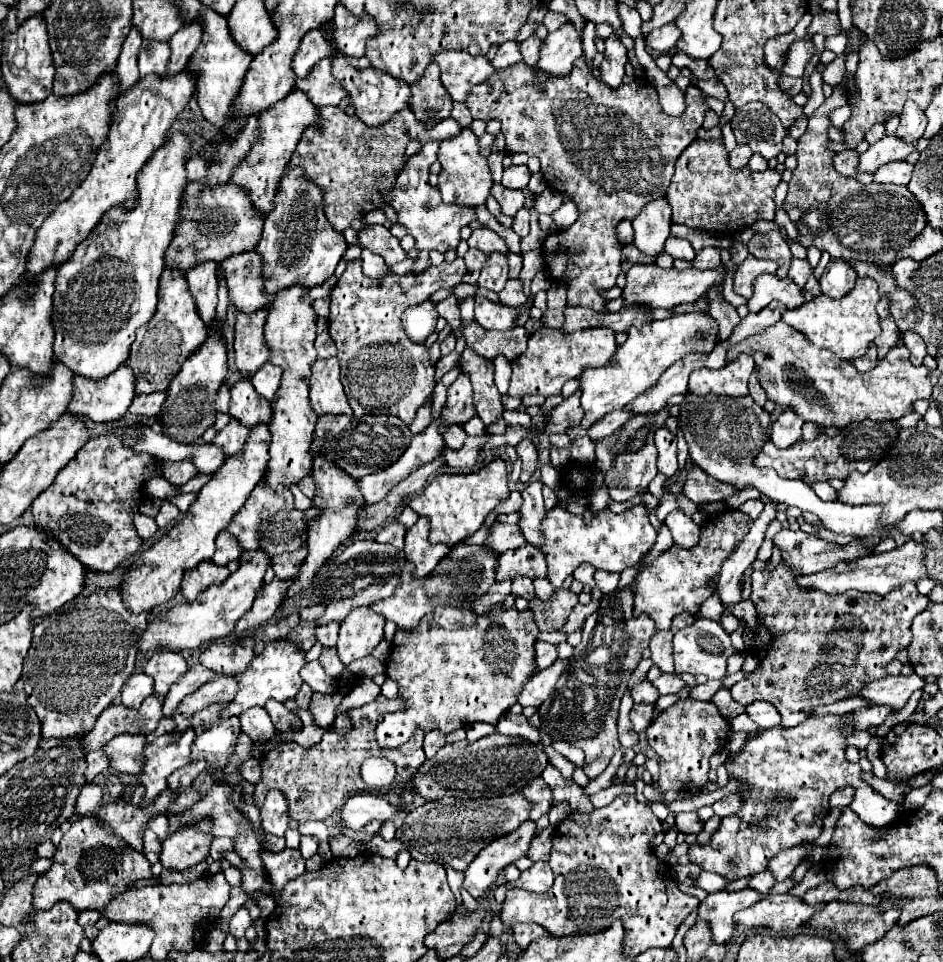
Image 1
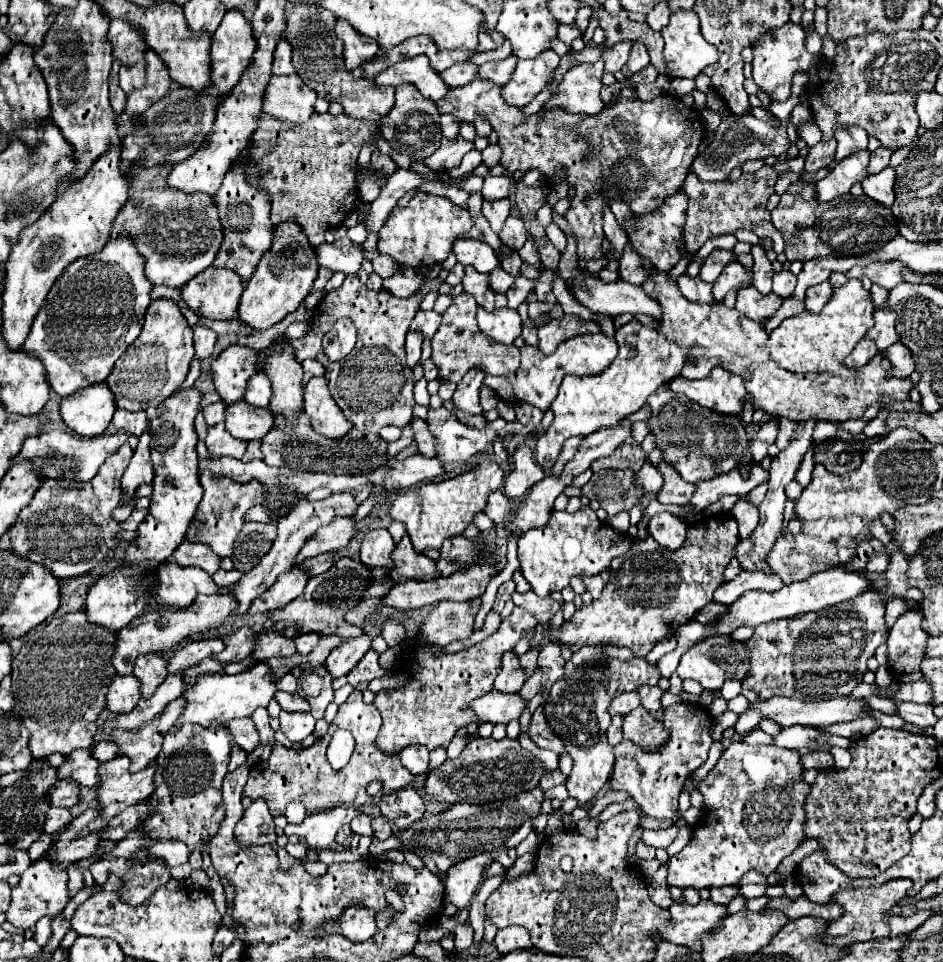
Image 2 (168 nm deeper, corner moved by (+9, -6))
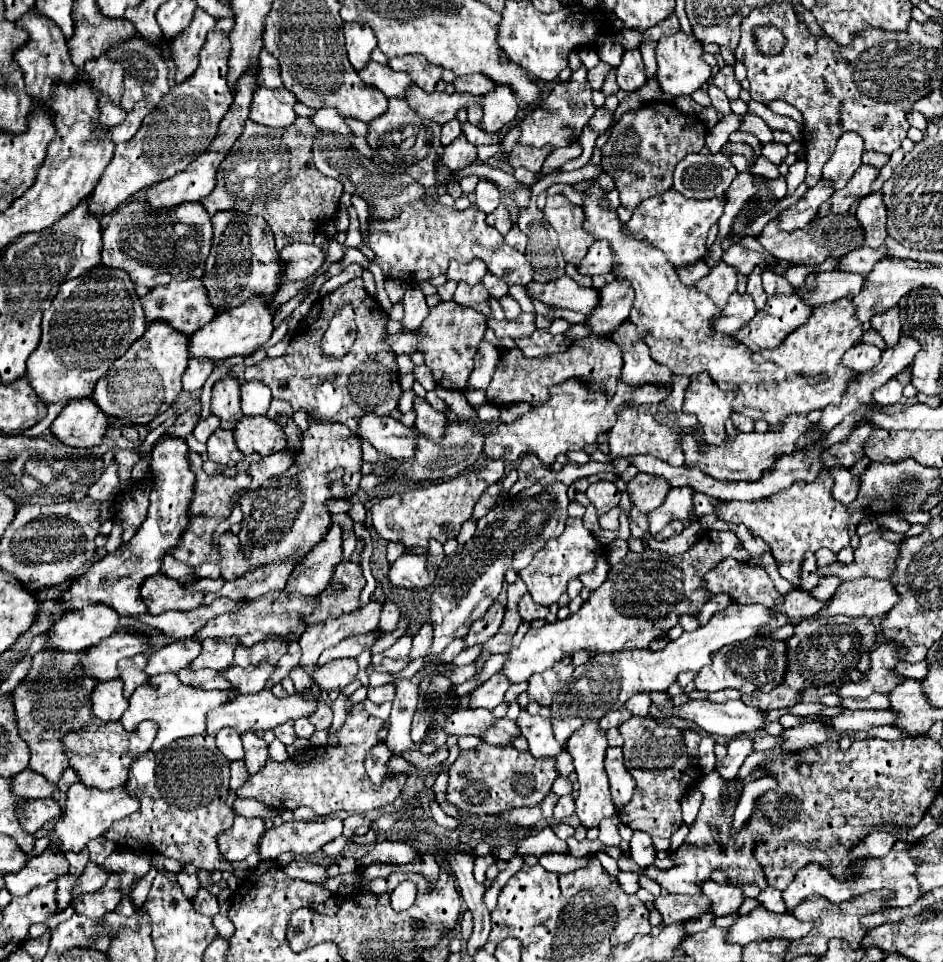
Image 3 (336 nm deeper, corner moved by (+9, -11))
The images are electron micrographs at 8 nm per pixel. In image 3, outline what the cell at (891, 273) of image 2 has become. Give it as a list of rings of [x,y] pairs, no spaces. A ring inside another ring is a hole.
[[[830,271],[830,273],[818,273],[816,275],[816,291],[808,293],[802,287],[796,289],[796,293],[802,299],[810,299],[810,303],[816,307],[818,303],[832,303],[836,299],[858,295],[864,287],[864,277],[856,273],[844,273],[844,271]]]

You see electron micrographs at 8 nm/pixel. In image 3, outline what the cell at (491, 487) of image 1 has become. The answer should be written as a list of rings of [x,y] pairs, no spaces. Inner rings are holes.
[[[486,461],[482,467],[464,471],[462,475],[450,481],[380,499],[372,505],[372,525],[386,541],[402,541],[406,547],[428,547],[430,539],[446,543],[450,537],[456,537],[460,533],[462,523],[472,517],[472,509],[486,491],[486,487],[502,479],[504,461]]]

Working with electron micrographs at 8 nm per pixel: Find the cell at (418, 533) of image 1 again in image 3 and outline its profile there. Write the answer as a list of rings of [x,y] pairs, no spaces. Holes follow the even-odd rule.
[[[404,551],[390,567],[388,579],[394,587],[422,589],[432,585],[432,575],[426,569],[426,555],[414,555]]]

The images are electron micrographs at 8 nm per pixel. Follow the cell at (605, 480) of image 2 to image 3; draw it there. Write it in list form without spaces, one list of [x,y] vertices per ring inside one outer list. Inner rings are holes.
[[[596,481],[586,489],[590,503],[596,507],[598,515],[608,513],[620,505],[620,491],[612,481]]]

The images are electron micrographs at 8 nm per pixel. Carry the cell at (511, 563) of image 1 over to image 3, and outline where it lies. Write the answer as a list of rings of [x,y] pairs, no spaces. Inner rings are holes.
[[[370,601],[366,607],[356,609],[338,619],[328,619],[326,623],[308,625],[308,631],[304,631],[304,635],[298,641],[302,647],[300,665],[306,669],[306,673],[312,673],[312,667],[316,665],[316,659],[324,649],[338,645],[342,639],[350,635],[376,631],[380,613],[382,613],[382,603]]]

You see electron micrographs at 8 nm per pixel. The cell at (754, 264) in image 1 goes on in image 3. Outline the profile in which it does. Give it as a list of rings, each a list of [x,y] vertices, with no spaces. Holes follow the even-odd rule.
[[[720,261],[714,269],[710,269],[706,279],[698,283],[698,289],[704,291],[716,303],[716,307],[722,309],[726,307],[730,295],[736,291],[736,283],[736,271],[732,271],[732,267]]]

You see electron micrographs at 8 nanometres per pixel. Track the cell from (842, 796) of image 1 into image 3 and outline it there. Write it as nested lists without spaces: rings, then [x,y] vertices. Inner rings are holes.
[[[764,889],[760,895],[758,895],[758,901],[770,909],[770,911],[786,911],[786,903],[782,901],[782,891],[776,891],[776,889]]]

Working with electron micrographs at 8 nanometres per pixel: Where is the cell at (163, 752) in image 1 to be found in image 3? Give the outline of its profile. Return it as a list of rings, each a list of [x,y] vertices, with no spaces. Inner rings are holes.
[[[80,781],[74,783],[68,789],[68,799],[66,799],[64,815],[60,817],[60,821],[54,827],[54,835],[62,843],[60,851],[64,851],[64,853],[66,851],[80,853],[90,839],[96,839],[96,837],[104,835],[114,821],[128,817],[136,809],[140,809],[140,801],[128,793],[126,785],[102,791],[102,789],[96,789],[96,787],[86,787]]]

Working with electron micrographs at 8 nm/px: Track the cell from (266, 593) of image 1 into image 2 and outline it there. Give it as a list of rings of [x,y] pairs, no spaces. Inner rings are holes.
[[[292,568],[288,574],[280,574],[276,584],[268,588],[260,598],[256,598],[248,610],[248,614],[264,614],[278,608],[284,608],[300,594],[304,594],[310,572],[302,568]]]

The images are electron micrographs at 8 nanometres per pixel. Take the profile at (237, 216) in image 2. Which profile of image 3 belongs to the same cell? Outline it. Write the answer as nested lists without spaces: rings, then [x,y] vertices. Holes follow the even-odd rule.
[[[218,211],[212,217],[212,227],[212,255],[208,257],[206,273],[202,277],[212,307],[216,307],[220,313],[244,303],[254,295],[274,295],[280,289],[276,287],[276,275],[280,275],[280,257],[268,223],[250,213]]]

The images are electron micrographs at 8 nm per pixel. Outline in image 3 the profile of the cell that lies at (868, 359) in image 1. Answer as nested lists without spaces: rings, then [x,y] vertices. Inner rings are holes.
[[[862,341],[862,343],[856,343],[856,347],[852,347],[844,355],[842,365],[852,369],[854,373],[864,373],[864,371],[870,371],[874,365],[878,365],[880,355],[882,355],[882,351],[876,345]]]

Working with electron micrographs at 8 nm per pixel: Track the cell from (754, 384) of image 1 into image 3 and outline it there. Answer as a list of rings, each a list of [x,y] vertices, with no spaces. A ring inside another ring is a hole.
[[[734,413],[732,417],[732,423],[740,429],[740,431],[752,431],[754,429],[754,421],[750,417],[746,417],[744,413]]]

